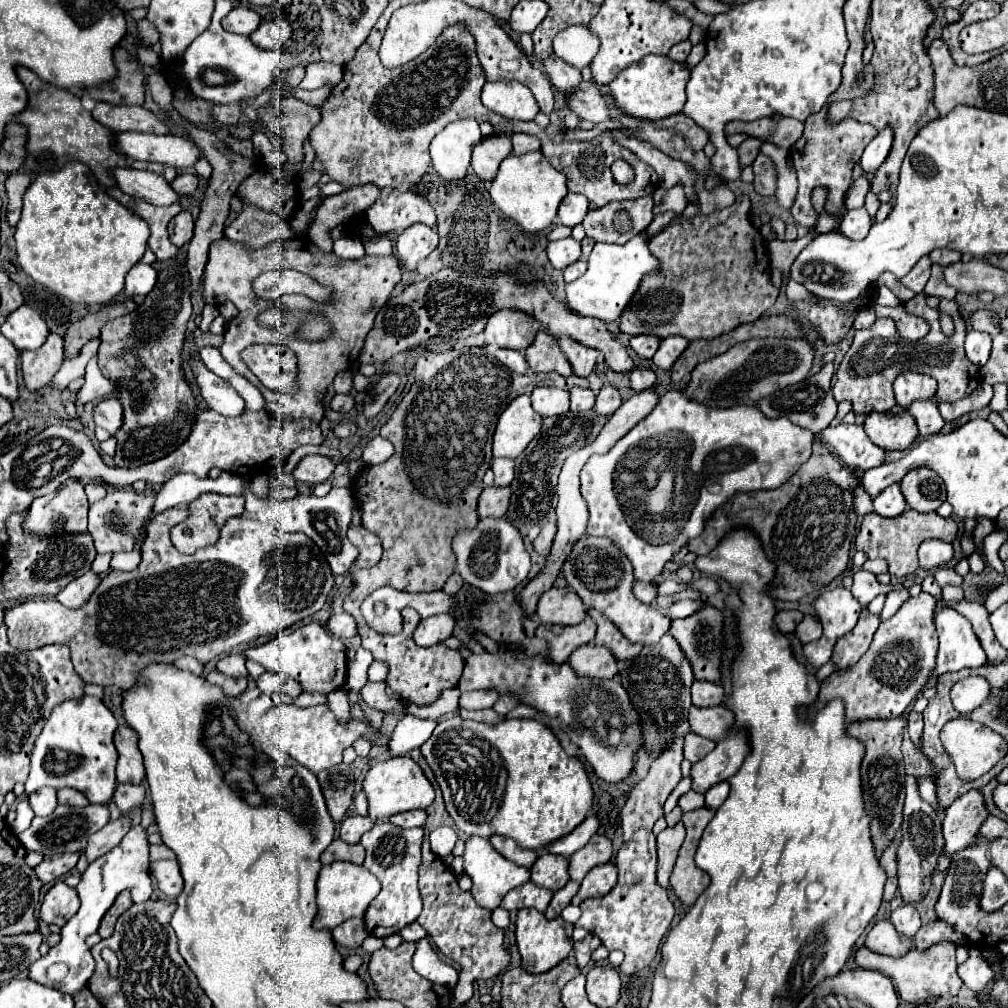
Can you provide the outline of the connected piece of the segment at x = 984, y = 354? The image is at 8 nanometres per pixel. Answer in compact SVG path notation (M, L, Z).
M969 330L965 340L965 356L969 358L969 362L975 364L977 368L983 368L989 360L989 354L991 354L991 336L985 332Z

